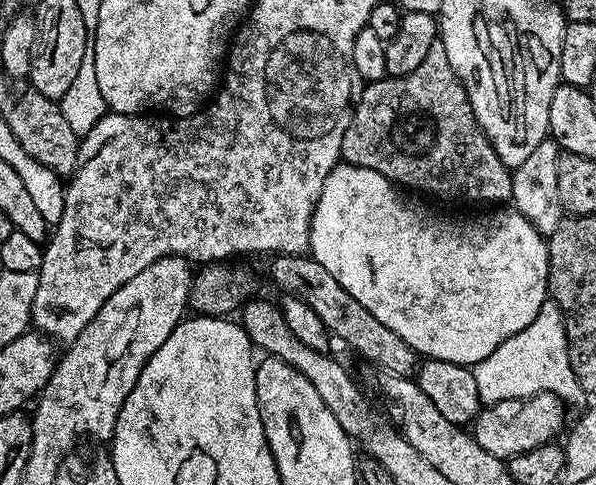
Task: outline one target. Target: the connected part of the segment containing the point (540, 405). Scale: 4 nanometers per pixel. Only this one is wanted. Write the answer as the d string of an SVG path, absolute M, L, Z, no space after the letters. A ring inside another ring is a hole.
M549 392L534 394L525 399L522 406L514 414L515 400L503 402L490 402L485 408L479 410L478 417L472 423L472 433L476 444L484 448L484 452L492 452L492 456L509 460L517 454L532 452L532 448L540 448L544 444L555 441L563 433L566 422L568 406L558 398L558 395ZM562 425L563 430L562 430ZM562 430L562 431L561 431Z

